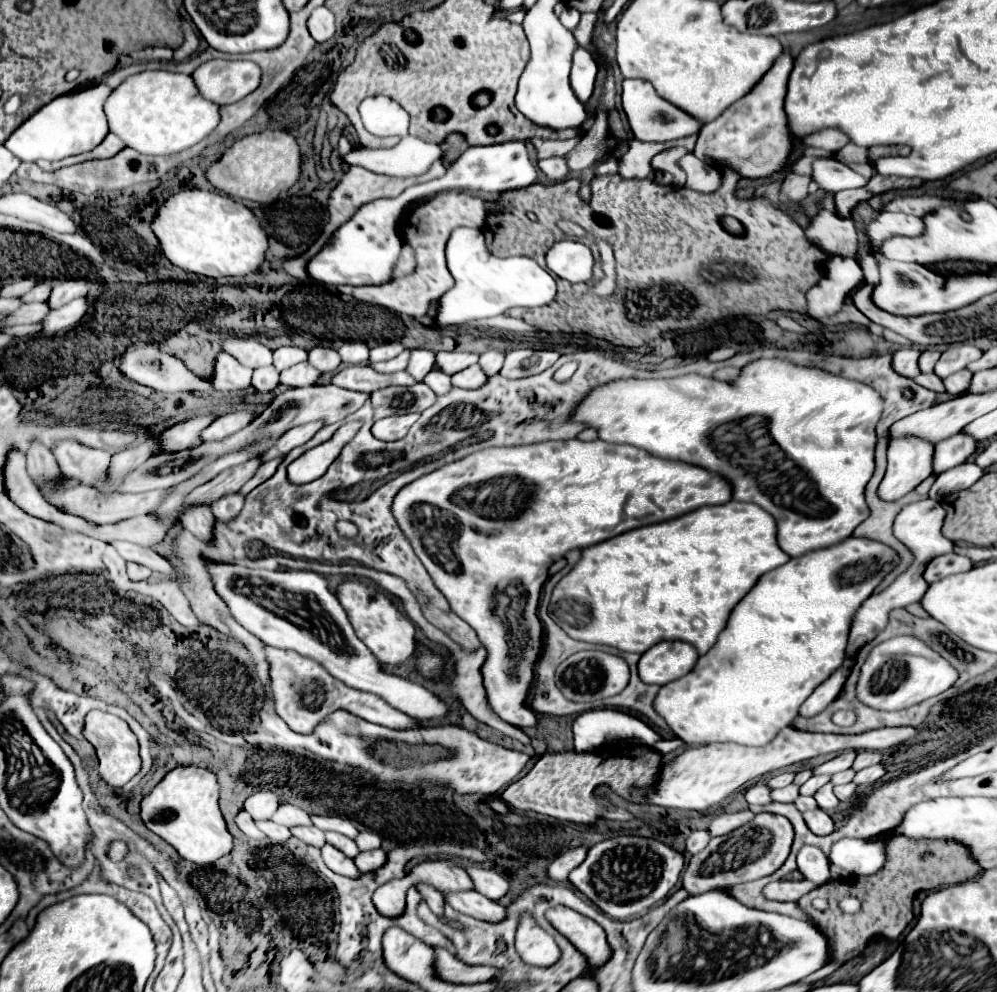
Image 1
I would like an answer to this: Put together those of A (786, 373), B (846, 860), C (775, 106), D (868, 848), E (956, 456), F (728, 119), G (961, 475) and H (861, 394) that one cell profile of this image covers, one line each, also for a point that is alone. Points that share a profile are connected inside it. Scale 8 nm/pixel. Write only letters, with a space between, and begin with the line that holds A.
A H
B D
C F
E
G

